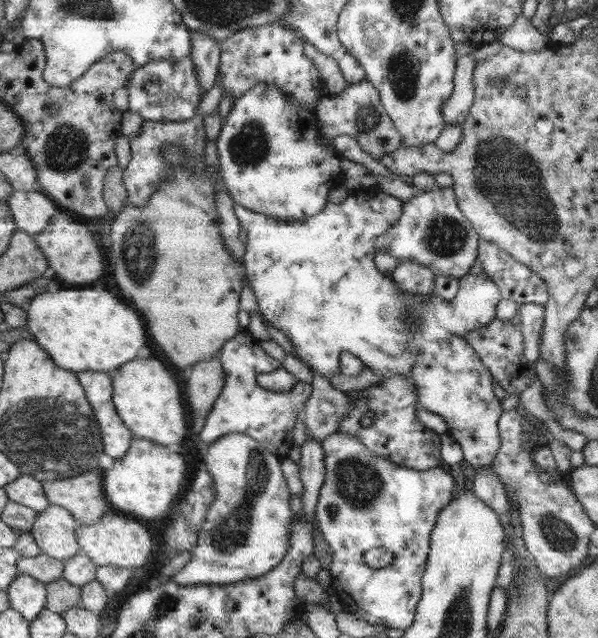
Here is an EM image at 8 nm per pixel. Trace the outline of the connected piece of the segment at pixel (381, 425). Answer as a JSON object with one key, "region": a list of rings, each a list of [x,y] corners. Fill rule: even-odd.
{"region":[[[402,376],[380,378],[381,383],[363,391],[348,392],[351,397],[348,416],[340,422],[337,432],[356,436],[370,451],[392,463],[424,471],[434,467],[446,467],[441,459],[441,436],[427,429],[416,417],[418,403],[416,384]],[[374,412],[374,423],[362,427],[362,418]]]}

